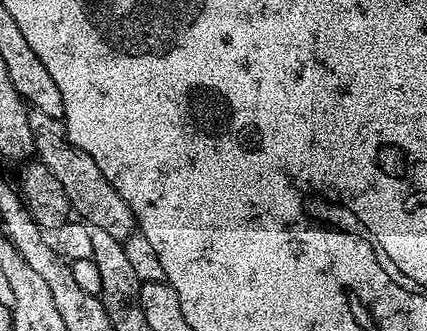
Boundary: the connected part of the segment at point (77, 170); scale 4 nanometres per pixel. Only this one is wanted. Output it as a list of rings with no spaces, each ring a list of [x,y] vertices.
[[[33,109],[29,115],[29,122],[36,156],[49,168],[51,175],[55,175],[59,183],[63,183],[63,191],[67,191],[70,210],[86,225],[99,227],[124,243],[135,232],[133,212],[131,207],[127,207],[119,191],[115,191],[115,187],[107,183],[107,175],[99,171],[99,163],[95,163],[91,155],[71,144],[62,118],[43,115],[43,111]]]

